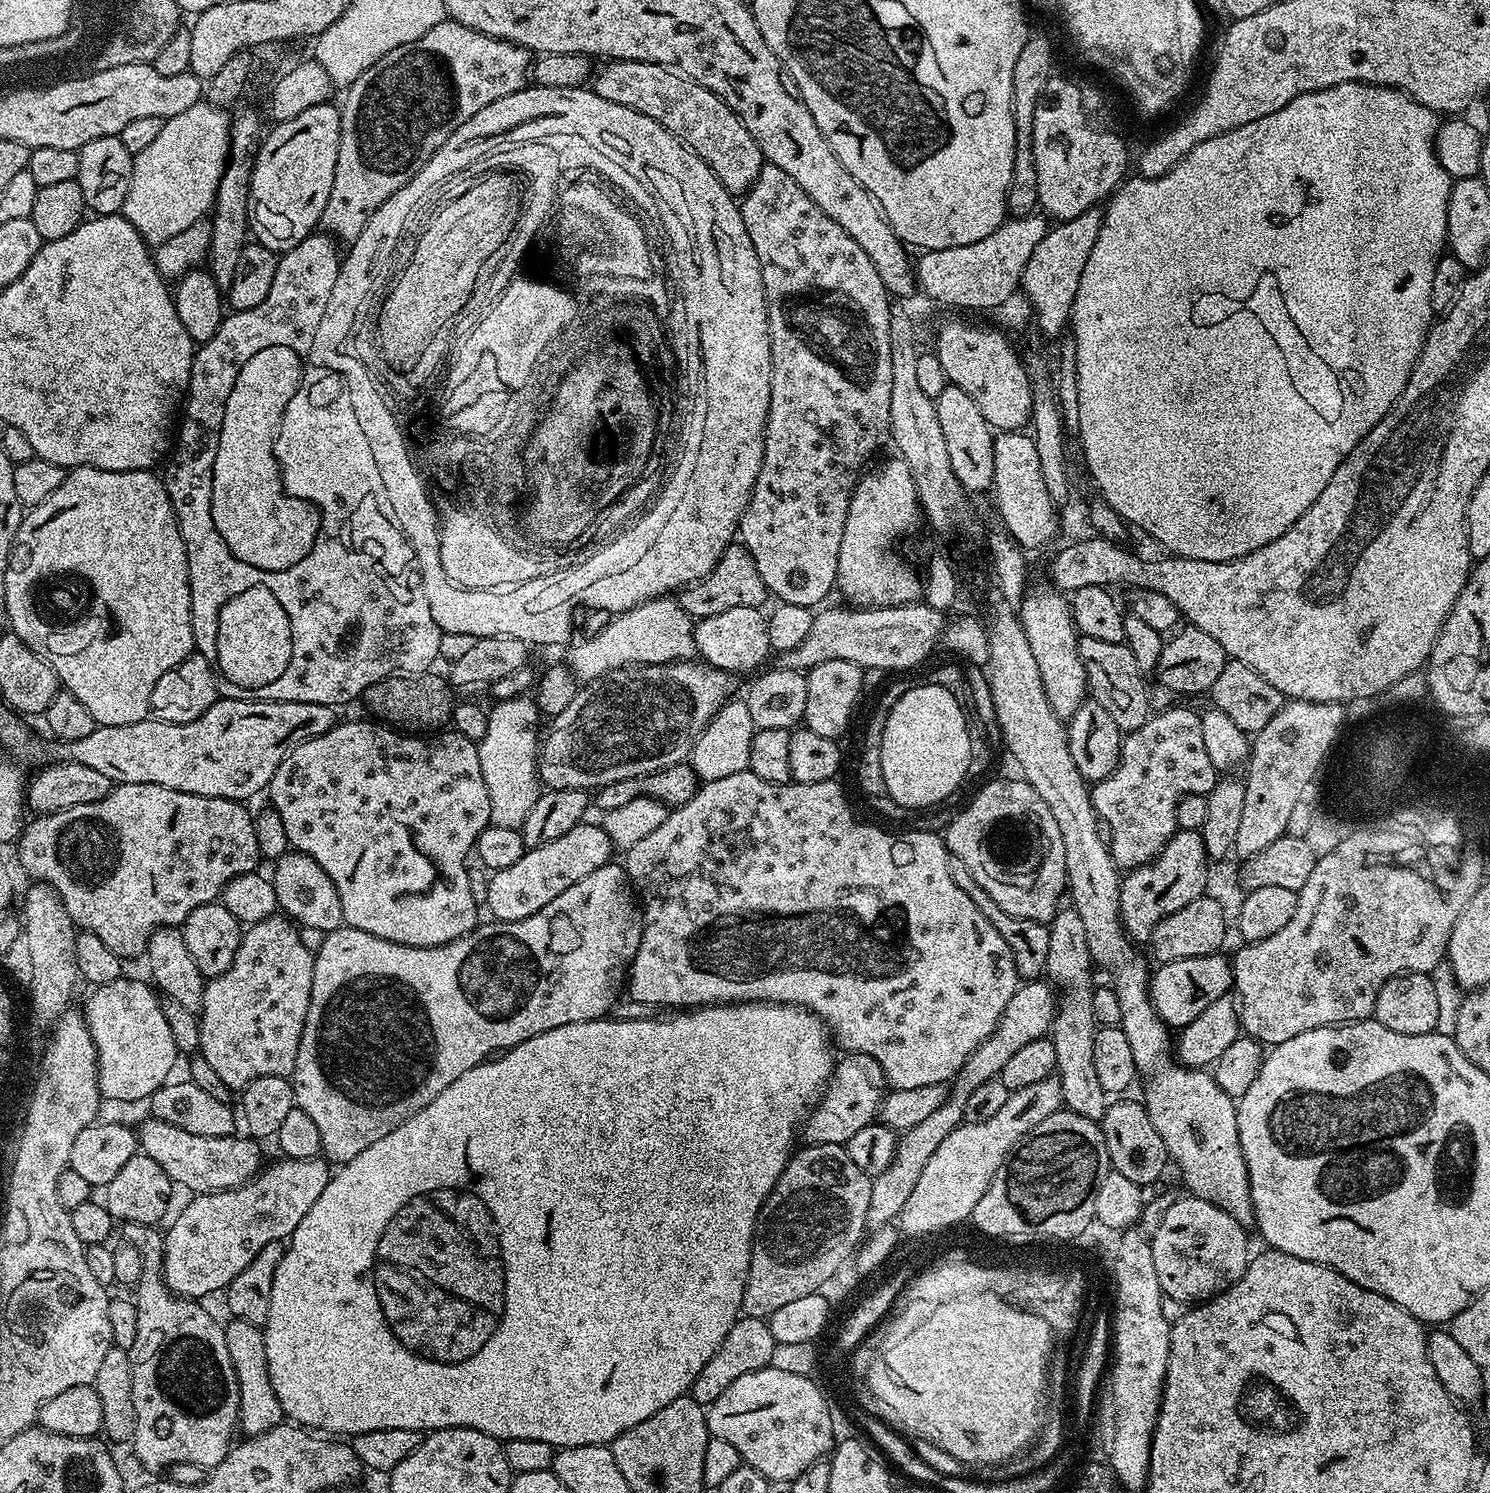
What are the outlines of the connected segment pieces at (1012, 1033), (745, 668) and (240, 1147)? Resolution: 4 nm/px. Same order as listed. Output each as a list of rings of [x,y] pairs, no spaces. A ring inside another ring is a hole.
[[[1040,978],[1021,983],[1010,1002],[1006,1002],[1006,1010],[1000,1016],[995,1030],[969,1054],[966,1062],[956,1072],[950,1084],[948,1097],[942,1102],[942,1106],[938,1106],[938,1110],[934,1110],[930,1118],[918,1122],[918,1126],[899,1133],[896,1153],[890,1166],[886,1166],[882,1174],[872,1177],[870,1206],[866,1210],[869,1229],[895,1221],[899,1217],[902,1206],[906,1206],[906,1198],[910,1198],[914,1186],[918,1186],[922,1166],[930,1162],[930,1154],[934,1154],[934,1150],[942,1146],[942,1138],[946,1138],[946,1134],[950,1134],[964,1120],[966,1102],[970,1102],[970,1094],[974,1094],[974,1090],[978,1090],[986,1082],[997,1079],[1002,1066],[1006,1066],[1006,1062],[1010,1062],[1010,1058],[1014,1058],[1014,1054],[1018,1054],[1022,1046],[1045,1039],[1049,1035],[1052,1017],[1055,1016],[1058,1007],[1057,997],[1054,992],[1052,997],[1051,991],[1053,992],[1053,989]]]
[[[734,606],[734,610],[726,610],[723,614],[699,617],[692,630],[699,659],[710,667],[720,668],[729,674],[755,673],[761,667],[759,664],[774,652],[768,633],[768,619],[760,608],[750,606]]]
[[[148,1118],[141,1128],[138,1128],[138,1148],[141,1153],[150,1158],[154,1158],[154,1162],[158,1162],[158,1166],[162,1166],[162,1170],[166,1170],[166,1174],[172,1179],[173,1185],[184,1188],[189,1188],[189,1193],[199,1194],[201,1192],[221,1192],[222,1190],[230,1190],[242,1186],[248,1180],[251,1180],[257,1172],[261,1171],[262,1163],[260,1164],[260,1148],[255,1139],[249,1138],[244,1134],[233,1134],[231,1136],[203,1136],[202,1134],[190,1134],[190,1130],[182,1130],[182,1126],[174,1126],[170,1122],[162,1122],[155,1118]]]

